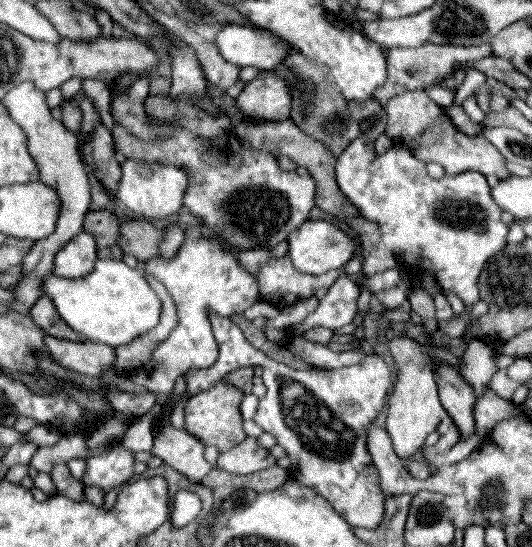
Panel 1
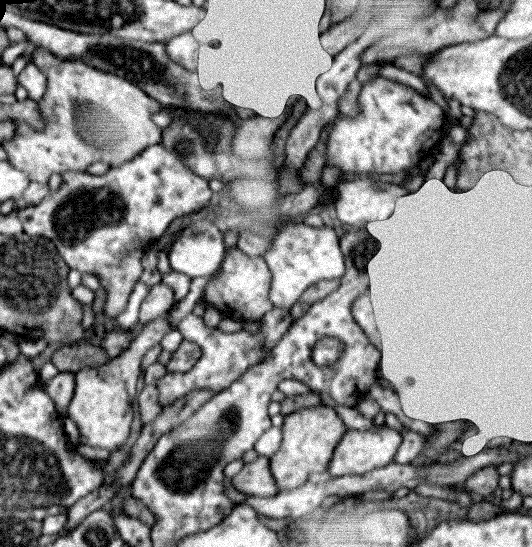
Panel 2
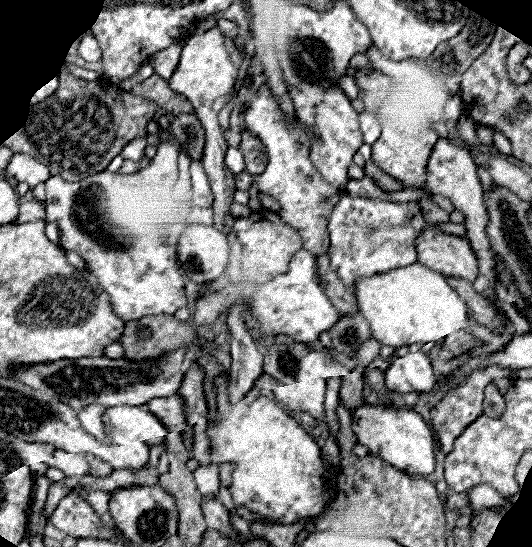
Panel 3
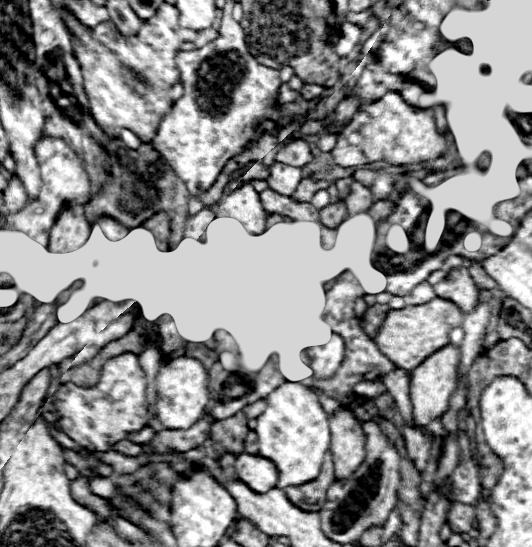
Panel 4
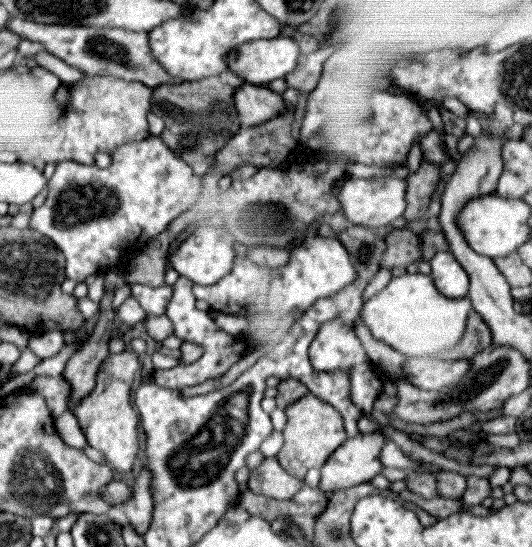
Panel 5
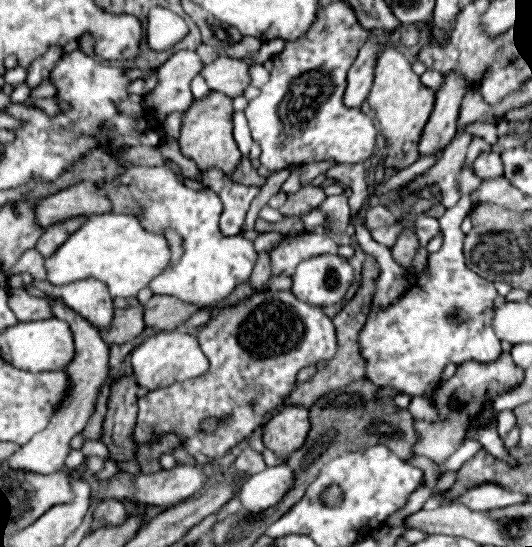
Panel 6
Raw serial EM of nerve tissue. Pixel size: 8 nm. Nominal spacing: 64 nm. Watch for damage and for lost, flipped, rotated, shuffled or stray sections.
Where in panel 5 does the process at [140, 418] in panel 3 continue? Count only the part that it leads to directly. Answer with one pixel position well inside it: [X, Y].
[259, 62]

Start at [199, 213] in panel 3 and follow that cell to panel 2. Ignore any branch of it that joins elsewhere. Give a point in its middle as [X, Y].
[179, 282]

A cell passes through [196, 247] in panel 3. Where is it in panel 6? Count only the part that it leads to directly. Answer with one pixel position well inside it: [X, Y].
[322, 280]

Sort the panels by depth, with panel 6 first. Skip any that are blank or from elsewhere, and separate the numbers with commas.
6, 1, 5, 4, 2, 3

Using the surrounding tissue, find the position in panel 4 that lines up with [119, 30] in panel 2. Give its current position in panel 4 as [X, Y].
[36, 91]

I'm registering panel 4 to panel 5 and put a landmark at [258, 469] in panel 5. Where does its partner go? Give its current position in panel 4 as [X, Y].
[447, 282]

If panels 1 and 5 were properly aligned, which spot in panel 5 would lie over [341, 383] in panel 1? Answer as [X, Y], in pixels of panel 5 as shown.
[182, 402]

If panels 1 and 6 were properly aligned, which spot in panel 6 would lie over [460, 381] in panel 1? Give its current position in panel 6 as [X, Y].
[437, 159]

